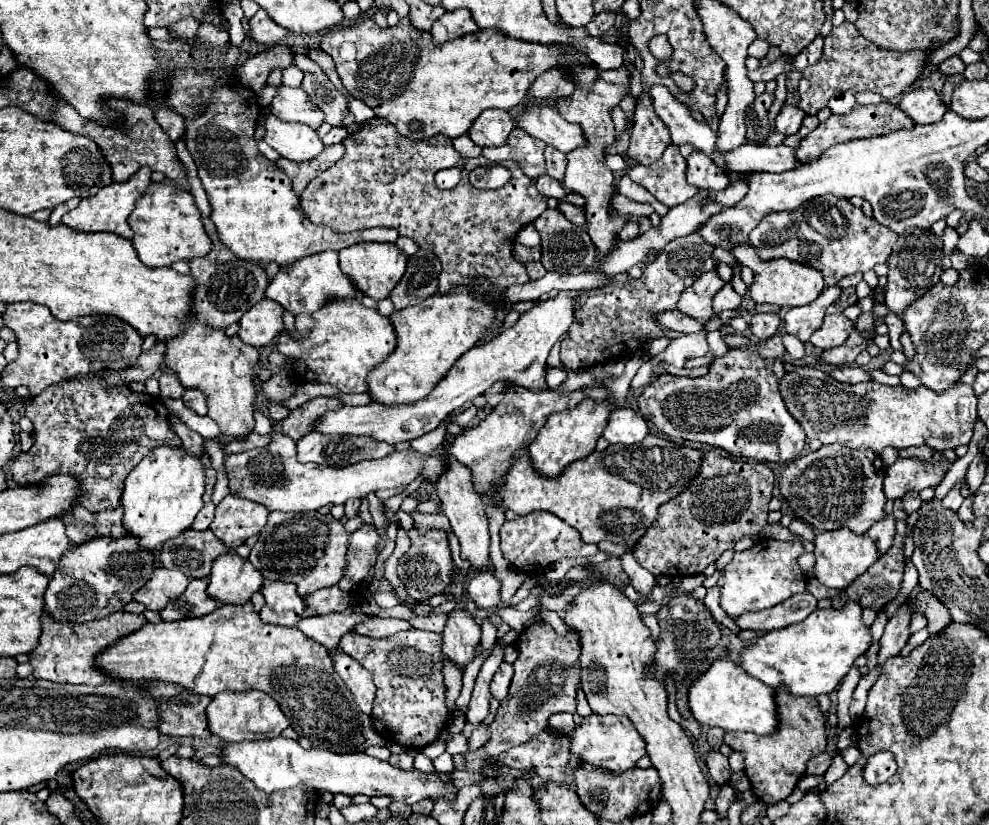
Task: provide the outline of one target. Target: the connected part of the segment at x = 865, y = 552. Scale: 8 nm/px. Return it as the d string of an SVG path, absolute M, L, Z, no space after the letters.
M839 528L833 532L821 532L815 536L815 576L821 584L829 588L843 590L849 586L857 576L861 576L869 566L875 564L875 560L881 556L877 546L867 534L855 534L849 528Z

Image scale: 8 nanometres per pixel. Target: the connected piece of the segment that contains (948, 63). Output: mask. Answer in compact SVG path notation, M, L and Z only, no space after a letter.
M951 56L951 58L947 58L947 60L939 66L939 70L941 70L943 74L947 74L947 76L953 76L953 74L963 74L965 64L961 62L961 58L959 58L959 56Z

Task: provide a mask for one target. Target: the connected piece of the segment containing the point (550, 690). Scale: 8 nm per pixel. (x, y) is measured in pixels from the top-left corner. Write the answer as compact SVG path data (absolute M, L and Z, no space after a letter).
M537 620L527 626L517 640L519 658L515 660L515 676L509 688L509 696L501 702L495 720L489 726L491 740L483 746L487 756L497 756L505 748L525 744L537 732L547 728L547 720L555 712L575 712L577 690L581 684L581 642L575 630L559 636L545 620Z

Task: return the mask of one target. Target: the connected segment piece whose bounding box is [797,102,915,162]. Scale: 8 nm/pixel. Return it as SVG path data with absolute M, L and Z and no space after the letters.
M881 102L877 106L861 106L857 104L851 114L845 114L845 116L829 116L827 122L819 124L807 138L801 140L801 146L797 148L797 158L799 160L817 160L827 148L831 148L833 144L839 144L839 142L849 142L849 140L857 140L857 138L871 138L871 136L883 136L883 134L889 134L889 132L895 132L895 130L903 130L903 128L913 128L915 122L893 102Z

